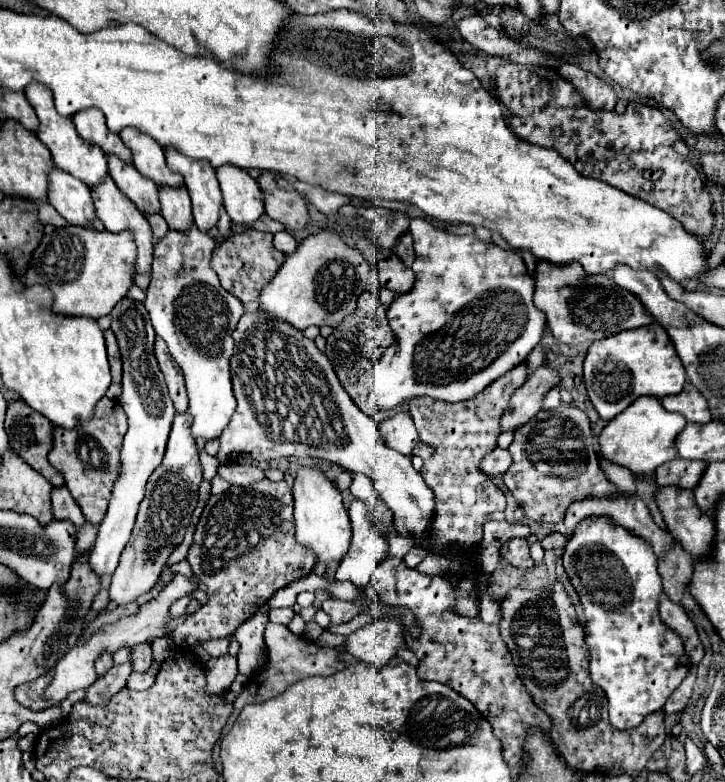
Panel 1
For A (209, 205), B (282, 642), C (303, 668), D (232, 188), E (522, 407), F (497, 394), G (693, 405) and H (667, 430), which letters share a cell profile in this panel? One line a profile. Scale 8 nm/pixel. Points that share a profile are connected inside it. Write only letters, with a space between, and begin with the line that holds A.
A
B C
D
E
F
G
H

